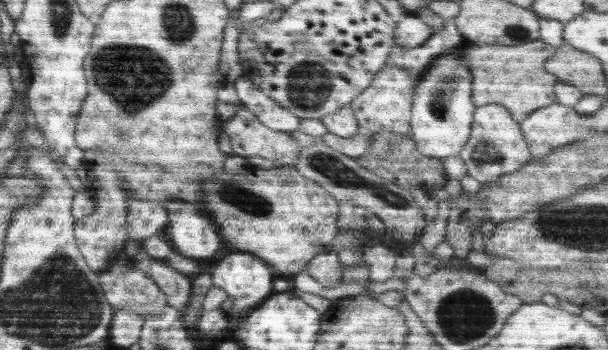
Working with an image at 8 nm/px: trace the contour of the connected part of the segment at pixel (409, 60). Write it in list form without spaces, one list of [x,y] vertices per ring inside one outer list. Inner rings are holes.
[[[448,21],[446,25],[443,25],[443,28],[438,33],[434,33],[422,45],[417,45],[415,48],[405,48],[396,43],[393,45],[384,67],[376,73],[371,84],[363,89],[348,105],[353,111],[359,127],[365,127],[373,134],[383,129],[408,135],[412,132],[410,118],[413,90],[418,78],[420,78],[420,73],[423,73],[438,55],[447,53],[447,51],[456,47],[458,43],[464,41],[454,23]]]

